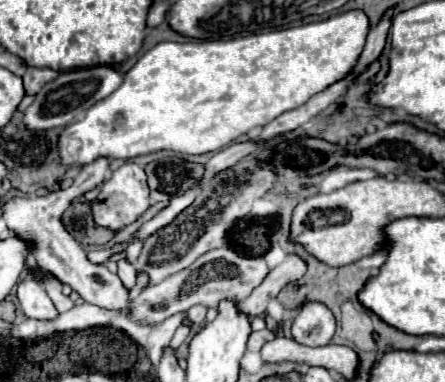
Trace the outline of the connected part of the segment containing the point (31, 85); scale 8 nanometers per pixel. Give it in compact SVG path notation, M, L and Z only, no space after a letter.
M26 68L26 74L22 76L26 94L34 96L46 82L54 80L56 76L58 76L58 72L54 72L50 68Z

